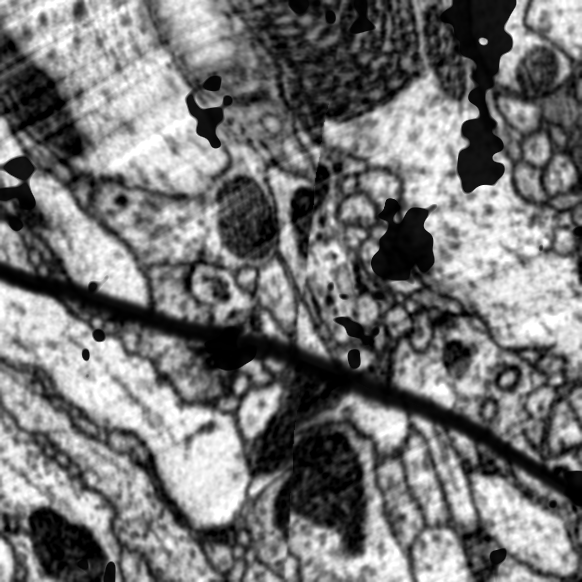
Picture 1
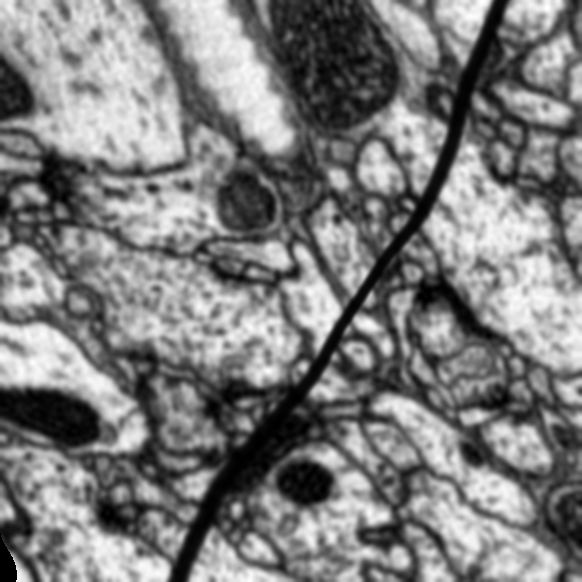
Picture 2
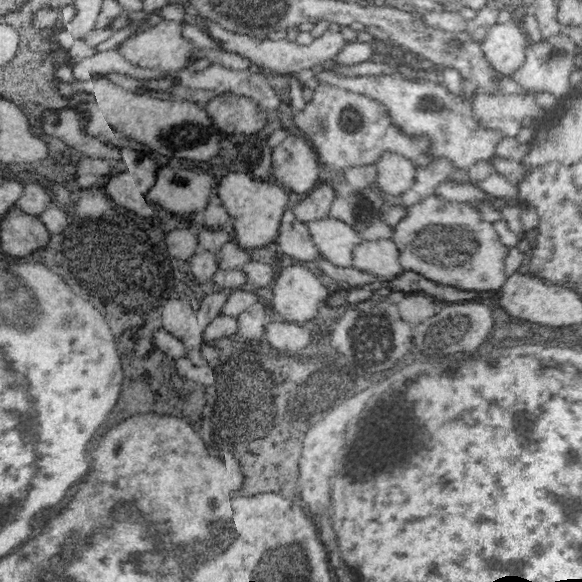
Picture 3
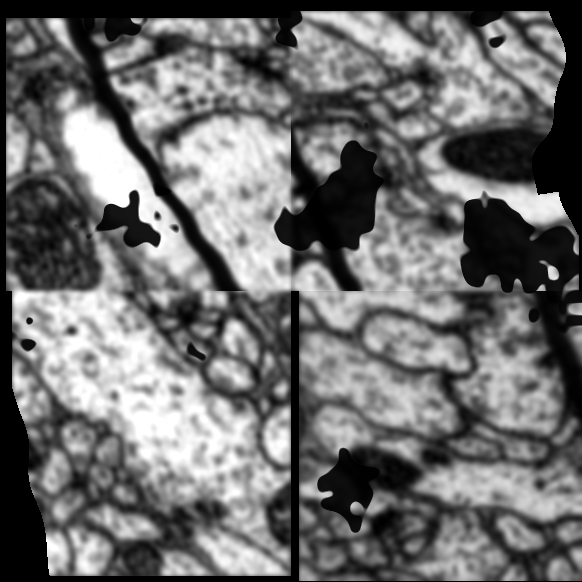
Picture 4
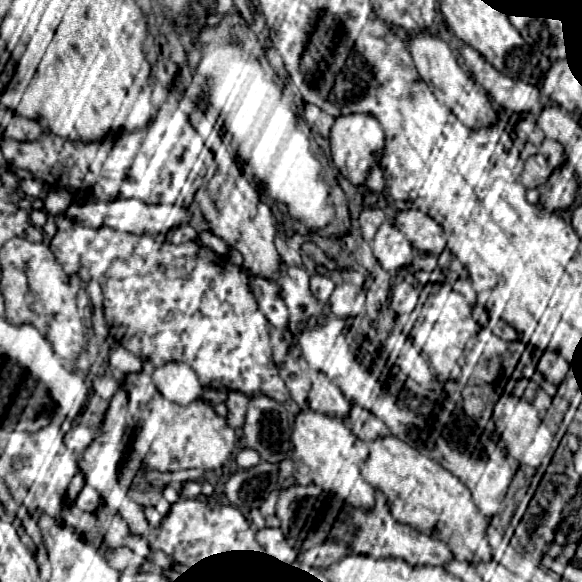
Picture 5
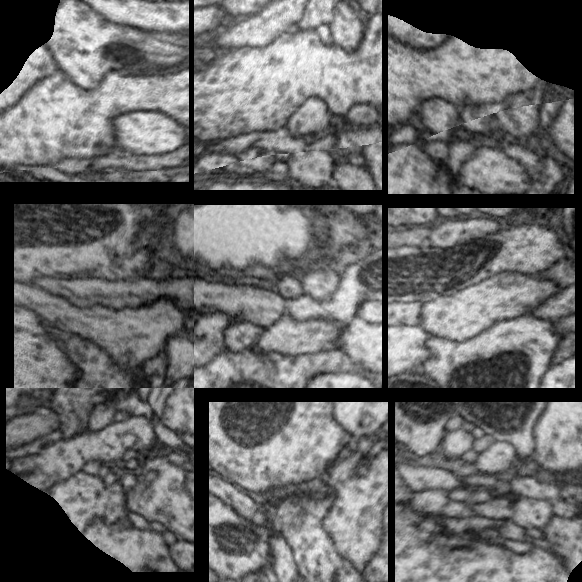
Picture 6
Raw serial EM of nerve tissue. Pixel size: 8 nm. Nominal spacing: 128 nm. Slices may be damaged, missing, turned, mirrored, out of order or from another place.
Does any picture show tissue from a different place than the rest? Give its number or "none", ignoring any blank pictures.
3

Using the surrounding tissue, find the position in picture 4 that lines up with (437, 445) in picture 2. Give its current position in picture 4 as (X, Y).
(404, 456)

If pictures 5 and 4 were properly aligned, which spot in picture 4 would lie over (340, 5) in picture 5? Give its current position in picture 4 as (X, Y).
(42, 289)

